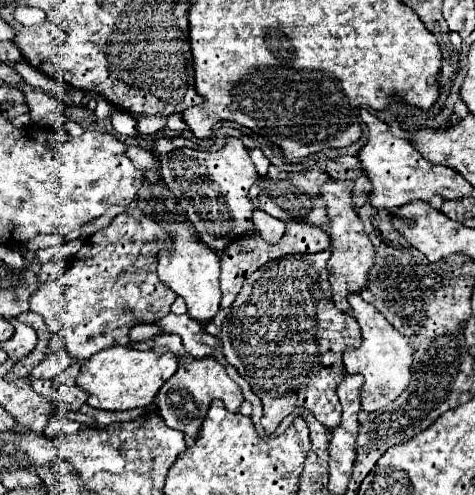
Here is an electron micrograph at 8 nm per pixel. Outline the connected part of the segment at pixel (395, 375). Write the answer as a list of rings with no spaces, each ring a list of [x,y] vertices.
[[[360,294],[348,296],[352,306],[352,316],[360,324],[362,330],[362,346],[356,350],[348,350],[344,354],[344,368],[348,374],[364,376],[364,392],[362,392],[362,410],[376,412],[384,408],[388,402],[394,402],[410,384],[410,366],[414,360],[414,346],[406,336],[402,336],[396,328],[388,324],[388,320],[368,302],[362,300]]]

